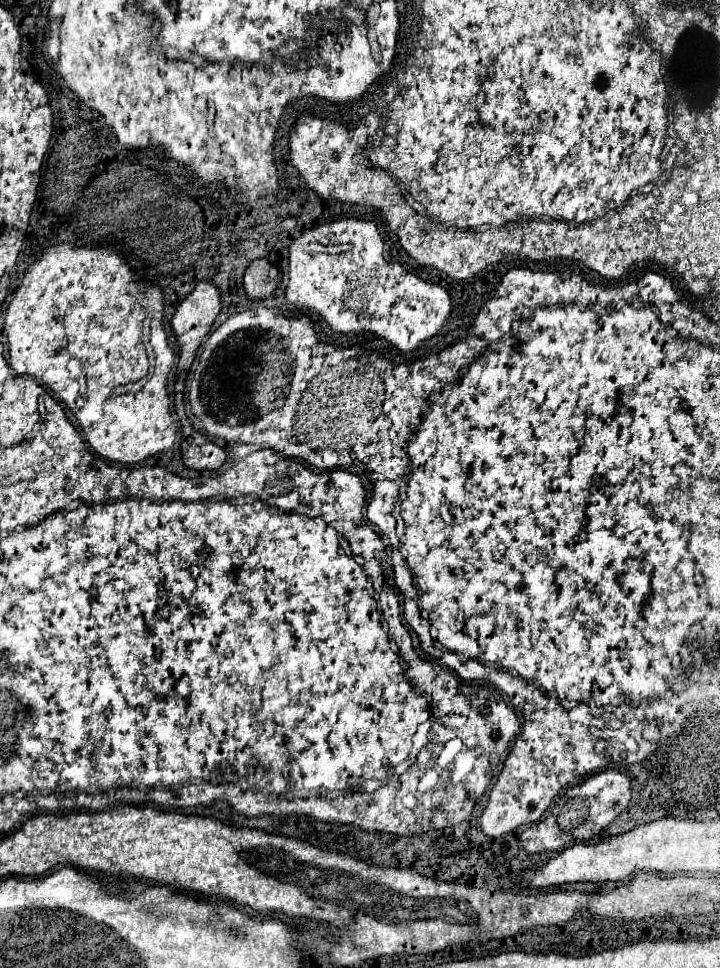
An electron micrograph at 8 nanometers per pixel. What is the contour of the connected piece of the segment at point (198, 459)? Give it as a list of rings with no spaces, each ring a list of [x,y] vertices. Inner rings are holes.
[[[178,381],[174,389],[174,406],[175,411],[180,419],[182,428],[182,443],[180,443],[180,451],[182,451],[182,461],[186,467],[190,469],[200,469],[200,471],[212,471],[224,465],[226,461],[226,453],[224,449],[220,449],[218,445],[214,445],[212,441],[208,441],[204,435],[196,433],[190,425],[190,421],[185,411],[185,403],[183,392],[185,383]]]

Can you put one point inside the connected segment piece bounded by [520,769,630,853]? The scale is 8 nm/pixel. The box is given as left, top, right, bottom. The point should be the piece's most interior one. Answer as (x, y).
(584, 811)

